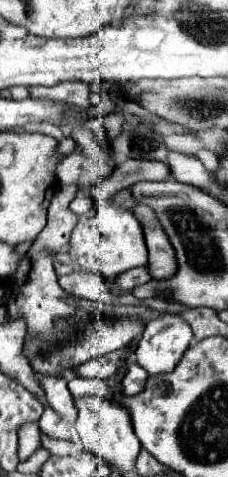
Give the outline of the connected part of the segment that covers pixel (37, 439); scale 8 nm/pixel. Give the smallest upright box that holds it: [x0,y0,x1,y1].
[18,421,41,461]

